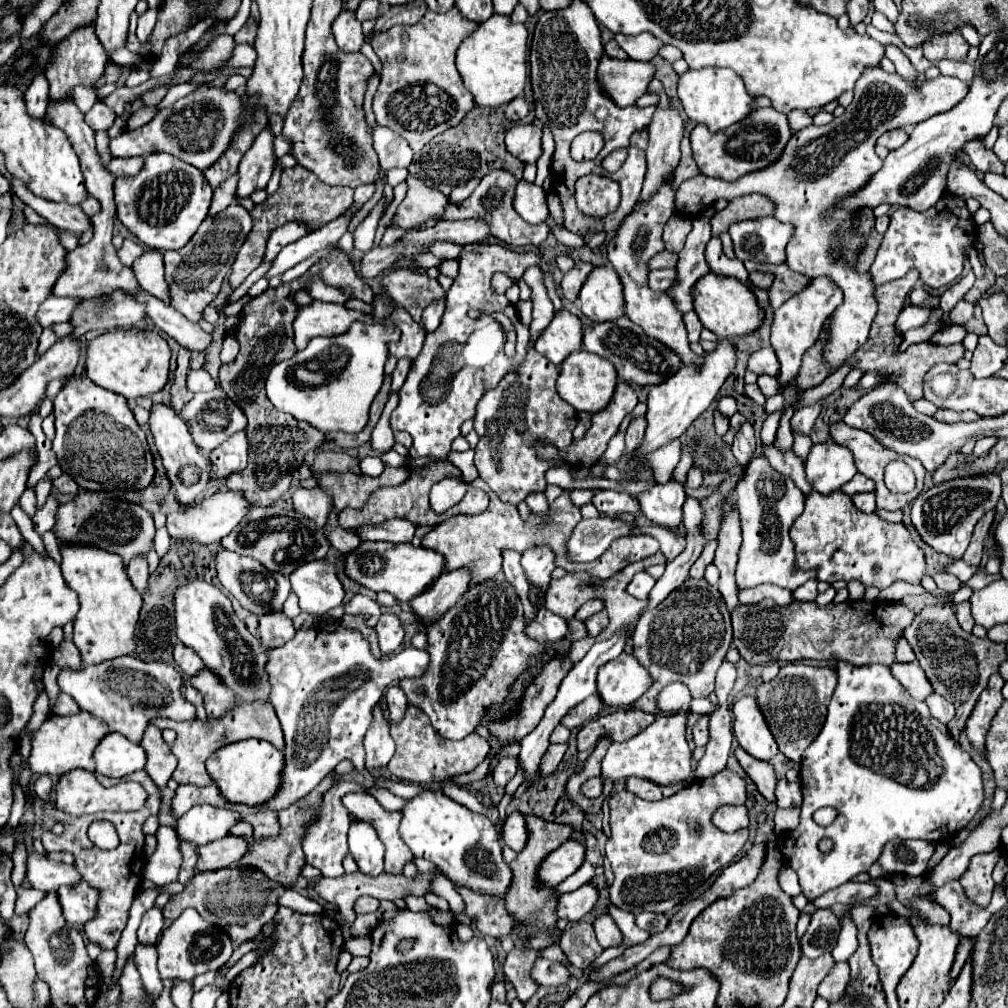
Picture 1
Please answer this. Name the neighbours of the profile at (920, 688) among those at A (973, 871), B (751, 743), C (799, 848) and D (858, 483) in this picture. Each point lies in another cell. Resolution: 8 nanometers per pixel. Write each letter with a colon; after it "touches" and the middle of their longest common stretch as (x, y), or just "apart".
A: apart
B: apart
C: touches (902, 685)
D: apart

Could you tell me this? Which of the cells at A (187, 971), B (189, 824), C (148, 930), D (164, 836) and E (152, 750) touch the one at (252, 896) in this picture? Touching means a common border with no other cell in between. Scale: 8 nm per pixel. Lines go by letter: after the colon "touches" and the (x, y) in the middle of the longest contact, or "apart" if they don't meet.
A: touches (206, 922)
B: touches (189, 842)
C: touches (163, 916)
D: touches (181, 862)
E: apart

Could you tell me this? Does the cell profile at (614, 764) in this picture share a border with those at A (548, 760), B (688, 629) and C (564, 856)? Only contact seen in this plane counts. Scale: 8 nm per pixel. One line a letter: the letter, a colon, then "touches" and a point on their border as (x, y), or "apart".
A: apart
B: touches (665, 686)
C: apart

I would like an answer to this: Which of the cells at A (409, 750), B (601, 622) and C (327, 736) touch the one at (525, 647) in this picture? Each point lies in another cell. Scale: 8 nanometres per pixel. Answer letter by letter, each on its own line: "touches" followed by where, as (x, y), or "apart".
A: touches (432, 725)
B: apart
C: touches (423, 672)

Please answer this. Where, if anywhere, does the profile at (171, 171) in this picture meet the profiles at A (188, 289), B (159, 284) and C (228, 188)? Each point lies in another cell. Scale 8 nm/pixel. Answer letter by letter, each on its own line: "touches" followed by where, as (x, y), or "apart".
A: touches (189, 240)
B: touches (155, 249)
C: touches (210, 203)

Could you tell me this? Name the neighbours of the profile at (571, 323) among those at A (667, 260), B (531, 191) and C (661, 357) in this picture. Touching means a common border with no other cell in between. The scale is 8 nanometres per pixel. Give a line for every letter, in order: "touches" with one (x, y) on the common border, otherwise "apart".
A: apart
B: apart
C: touches (581, 337)

